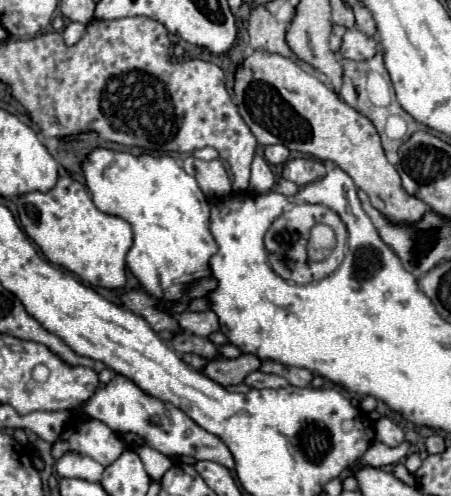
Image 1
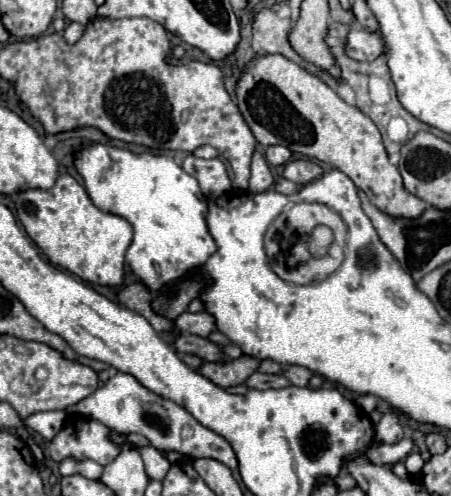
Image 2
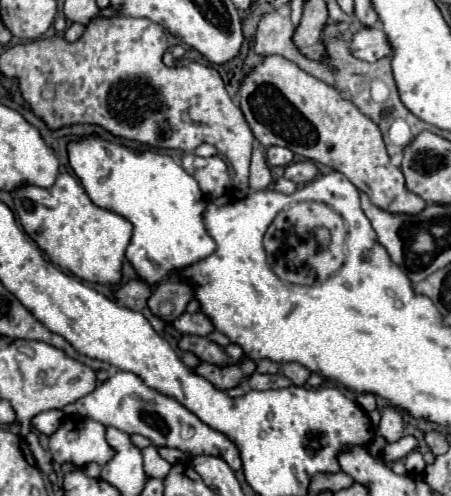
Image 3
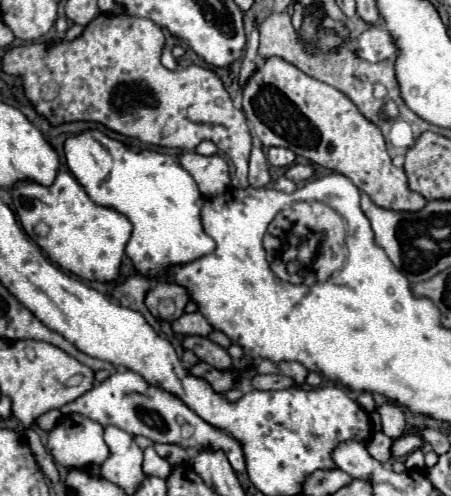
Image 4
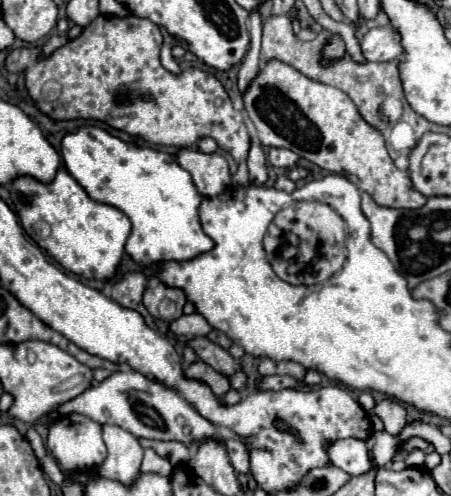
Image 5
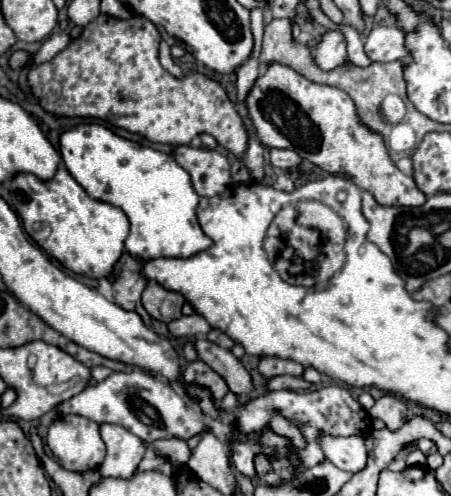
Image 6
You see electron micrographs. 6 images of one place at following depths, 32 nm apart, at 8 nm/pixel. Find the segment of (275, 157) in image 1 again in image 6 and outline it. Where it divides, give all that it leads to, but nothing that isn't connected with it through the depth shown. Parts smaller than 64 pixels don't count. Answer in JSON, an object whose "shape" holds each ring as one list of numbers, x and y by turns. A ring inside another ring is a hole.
{"shape":[[270,150,270,162,282,170,294,170,300,164,300,156,294,150]]}

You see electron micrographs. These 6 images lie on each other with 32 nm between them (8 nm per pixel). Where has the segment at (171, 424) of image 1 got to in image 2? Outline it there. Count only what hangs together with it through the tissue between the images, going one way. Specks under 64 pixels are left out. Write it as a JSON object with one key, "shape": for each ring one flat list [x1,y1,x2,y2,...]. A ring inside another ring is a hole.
{"shape":[[122,372,114,374,94,394,84,398,76,406,68,408,68,412,78,412,88,418,94,418,120,434,130,434,130,432,142,434,144,438,148,438,150,446,154,446,160,452,180,452,190,458,212,458,212,460,220,460,230,470,238,468,238,460,236,460,230,444,222,436,204,428,182,406,178,406,170,400,164,400,164,398,156,396,154,392,146,390,130,374,122,374]]}

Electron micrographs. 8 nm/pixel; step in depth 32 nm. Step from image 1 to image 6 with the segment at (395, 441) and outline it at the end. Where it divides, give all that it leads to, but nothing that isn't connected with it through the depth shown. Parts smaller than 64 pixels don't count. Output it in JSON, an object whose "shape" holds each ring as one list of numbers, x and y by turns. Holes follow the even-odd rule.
{"shape":[[386,394,372,406,372,410,368,410,368,414,372,418,384,420,388,430,396,430,406,422,406,404,396,396]]}

